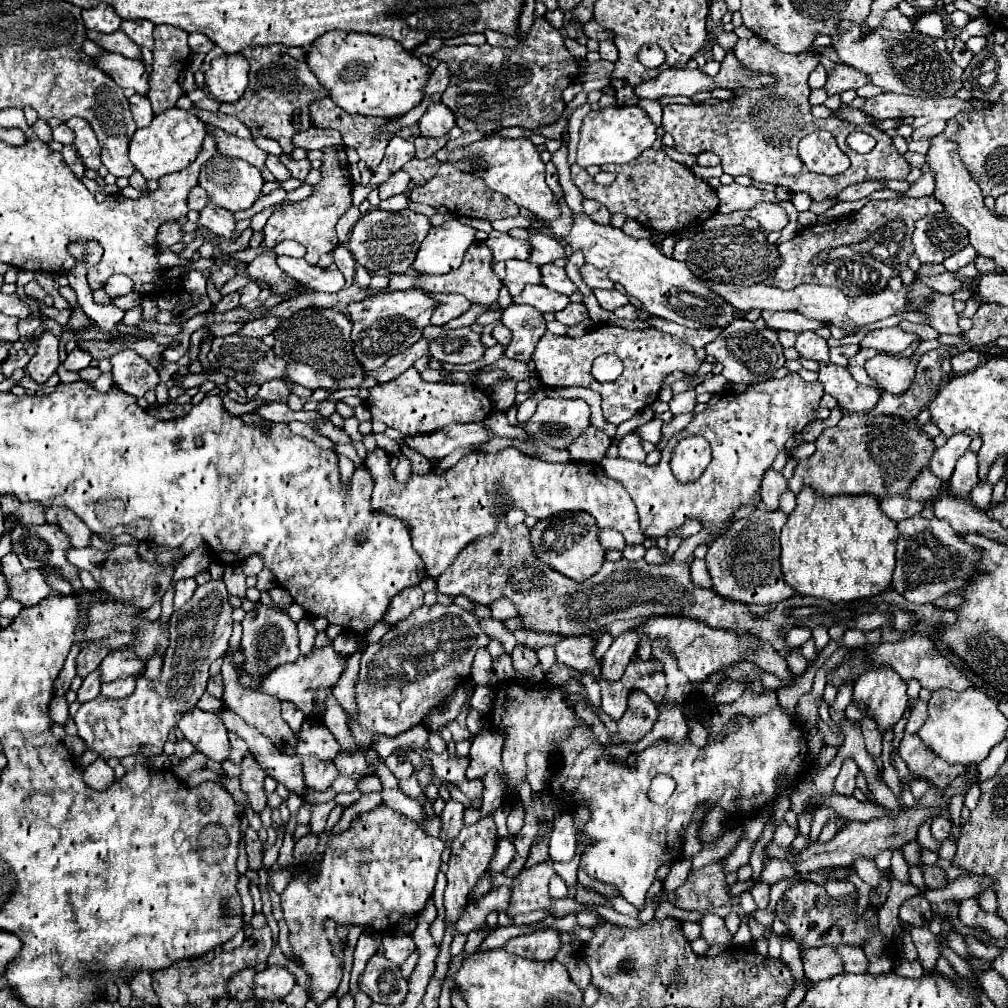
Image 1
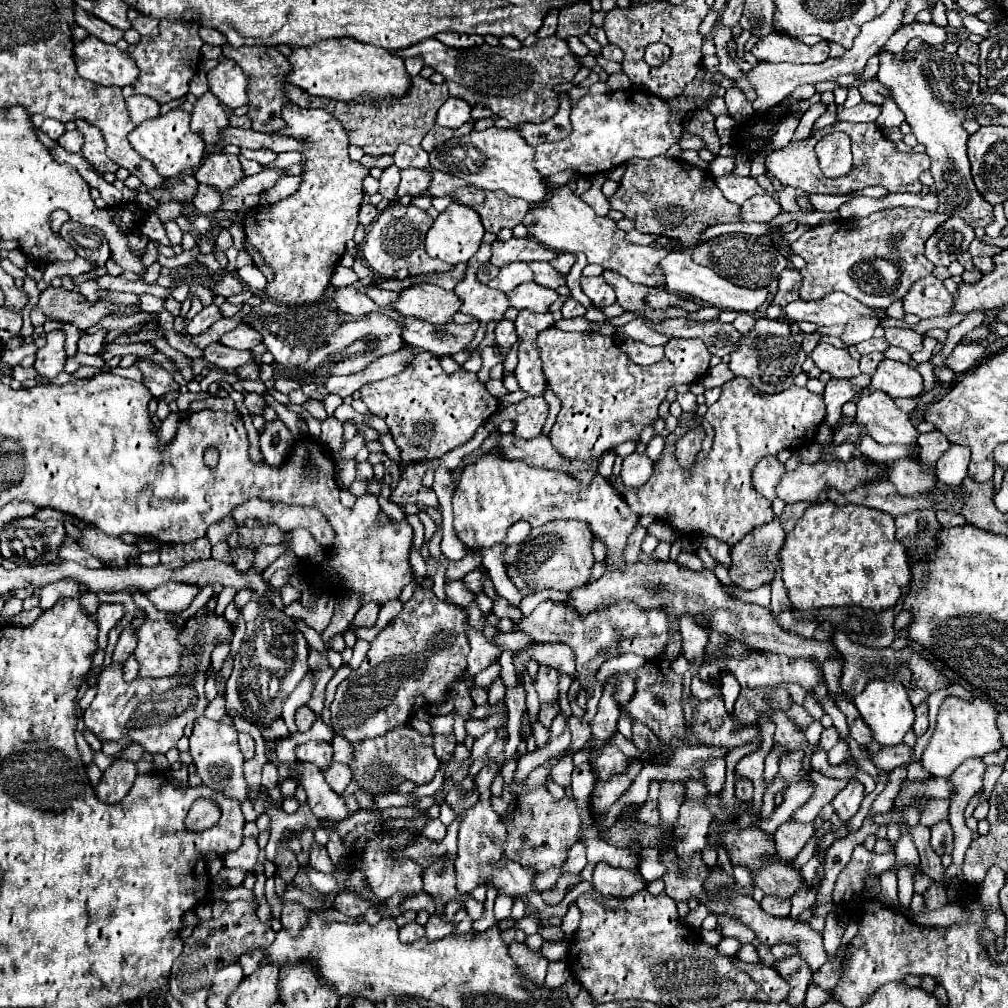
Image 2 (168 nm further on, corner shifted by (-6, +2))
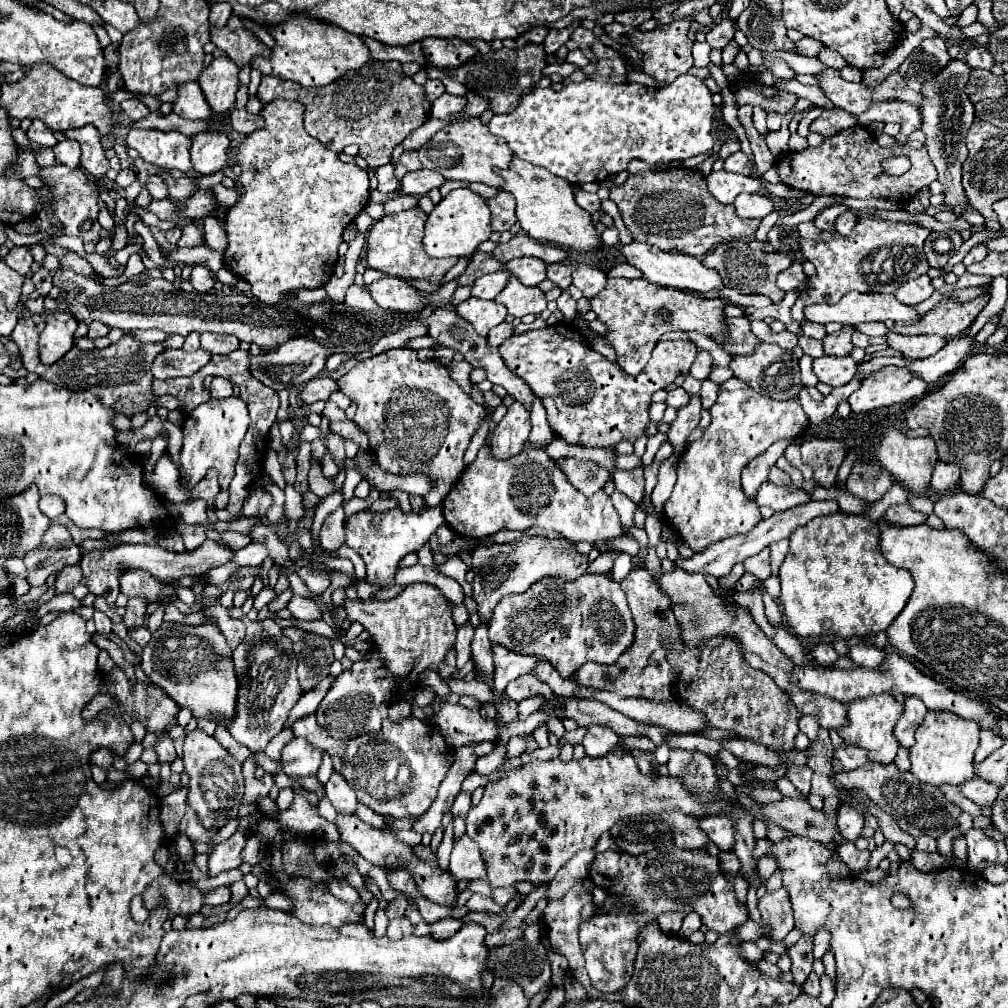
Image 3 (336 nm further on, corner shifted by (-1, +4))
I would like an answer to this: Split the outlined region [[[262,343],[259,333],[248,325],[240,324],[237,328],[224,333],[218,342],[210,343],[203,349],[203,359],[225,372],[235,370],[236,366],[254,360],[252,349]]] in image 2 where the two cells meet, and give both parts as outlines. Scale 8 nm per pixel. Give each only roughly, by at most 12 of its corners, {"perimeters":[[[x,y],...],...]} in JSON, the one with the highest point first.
{"perimeters":[[[248,325],[224,333],[218,342],[233,349],[250,351],[262,343]],[[219,342],[203,349],[203,359],[225,372],[254,360],[252,350]]]}

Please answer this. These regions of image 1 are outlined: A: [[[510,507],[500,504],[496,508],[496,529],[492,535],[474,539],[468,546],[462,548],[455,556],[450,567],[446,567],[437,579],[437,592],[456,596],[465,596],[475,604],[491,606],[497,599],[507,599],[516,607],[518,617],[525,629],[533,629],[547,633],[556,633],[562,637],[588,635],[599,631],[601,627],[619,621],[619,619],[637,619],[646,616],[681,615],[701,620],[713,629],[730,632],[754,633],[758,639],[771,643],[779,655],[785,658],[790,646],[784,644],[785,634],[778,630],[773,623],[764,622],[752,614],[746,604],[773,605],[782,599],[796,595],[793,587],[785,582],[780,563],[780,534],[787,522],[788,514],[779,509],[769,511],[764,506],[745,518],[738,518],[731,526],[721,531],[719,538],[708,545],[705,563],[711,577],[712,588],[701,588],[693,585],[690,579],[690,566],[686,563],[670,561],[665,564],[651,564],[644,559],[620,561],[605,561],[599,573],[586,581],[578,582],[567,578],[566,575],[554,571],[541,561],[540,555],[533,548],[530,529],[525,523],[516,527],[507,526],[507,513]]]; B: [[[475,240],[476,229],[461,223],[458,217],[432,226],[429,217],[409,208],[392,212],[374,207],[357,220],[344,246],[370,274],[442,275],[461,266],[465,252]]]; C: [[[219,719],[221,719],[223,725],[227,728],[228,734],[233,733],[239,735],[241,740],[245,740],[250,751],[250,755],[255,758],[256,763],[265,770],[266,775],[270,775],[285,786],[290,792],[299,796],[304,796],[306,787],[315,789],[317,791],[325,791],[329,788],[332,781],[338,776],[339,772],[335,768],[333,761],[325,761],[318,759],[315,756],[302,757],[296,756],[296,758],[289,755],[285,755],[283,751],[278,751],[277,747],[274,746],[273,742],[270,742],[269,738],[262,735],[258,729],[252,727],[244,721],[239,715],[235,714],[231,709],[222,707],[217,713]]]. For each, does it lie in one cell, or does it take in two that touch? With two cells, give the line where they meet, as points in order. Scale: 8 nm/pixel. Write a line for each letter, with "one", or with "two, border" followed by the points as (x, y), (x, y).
A: two, border (712, 588), (722, 598), (728, 598), (745, 604)
B: two, border (431, 225), (420, 242), (410, 265), (413, 272)
C: two, border (303, 757), (301, 759), (301, 774), (306, 786)

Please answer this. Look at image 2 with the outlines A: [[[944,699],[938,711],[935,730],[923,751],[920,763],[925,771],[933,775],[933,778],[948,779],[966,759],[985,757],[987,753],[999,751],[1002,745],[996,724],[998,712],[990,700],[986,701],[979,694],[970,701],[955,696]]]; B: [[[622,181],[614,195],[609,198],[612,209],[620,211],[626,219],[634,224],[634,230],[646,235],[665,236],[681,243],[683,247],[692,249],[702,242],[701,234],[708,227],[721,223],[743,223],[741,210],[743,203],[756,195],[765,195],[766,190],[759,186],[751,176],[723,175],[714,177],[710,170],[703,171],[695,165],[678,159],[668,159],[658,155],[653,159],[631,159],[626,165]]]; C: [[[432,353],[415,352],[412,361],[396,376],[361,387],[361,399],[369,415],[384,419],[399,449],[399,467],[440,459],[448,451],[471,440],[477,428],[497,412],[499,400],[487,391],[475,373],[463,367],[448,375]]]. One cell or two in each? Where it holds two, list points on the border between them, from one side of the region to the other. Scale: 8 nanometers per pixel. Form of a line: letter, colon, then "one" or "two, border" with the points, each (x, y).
A: one
B: two, border (714, 177), (714, 184), (722, 194), (730, 202), (741, 206)
C: one

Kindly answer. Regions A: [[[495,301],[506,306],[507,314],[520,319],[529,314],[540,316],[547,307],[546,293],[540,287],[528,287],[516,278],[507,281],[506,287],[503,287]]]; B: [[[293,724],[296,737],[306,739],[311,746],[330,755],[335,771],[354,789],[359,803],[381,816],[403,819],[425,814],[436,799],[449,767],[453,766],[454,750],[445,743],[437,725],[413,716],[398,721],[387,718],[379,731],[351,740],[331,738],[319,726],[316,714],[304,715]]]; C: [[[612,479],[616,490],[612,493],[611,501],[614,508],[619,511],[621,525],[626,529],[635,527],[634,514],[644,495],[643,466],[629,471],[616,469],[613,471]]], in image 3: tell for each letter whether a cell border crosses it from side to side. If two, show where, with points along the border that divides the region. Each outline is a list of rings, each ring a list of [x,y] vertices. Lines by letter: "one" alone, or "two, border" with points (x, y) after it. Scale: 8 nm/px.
A: one
B: one
C: two, border (616, 490), (619, 490), (637, 504)

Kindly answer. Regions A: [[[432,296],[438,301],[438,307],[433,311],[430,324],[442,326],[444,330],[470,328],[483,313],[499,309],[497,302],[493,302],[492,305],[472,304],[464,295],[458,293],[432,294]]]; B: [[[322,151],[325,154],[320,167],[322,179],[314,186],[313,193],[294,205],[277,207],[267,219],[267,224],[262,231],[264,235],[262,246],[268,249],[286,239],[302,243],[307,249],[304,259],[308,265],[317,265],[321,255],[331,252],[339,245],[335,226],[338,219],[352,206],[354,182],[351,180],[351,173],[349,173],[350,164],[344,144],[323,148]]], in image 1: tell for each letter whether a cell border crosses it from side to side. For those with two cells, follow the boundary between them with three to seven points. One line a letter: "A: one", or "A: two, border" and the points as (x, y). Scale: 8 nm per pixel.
A: two, border (471, 303), (467, 310), (442, 326)
B: one

